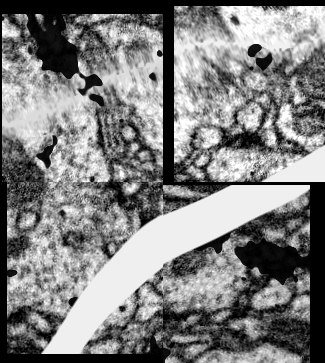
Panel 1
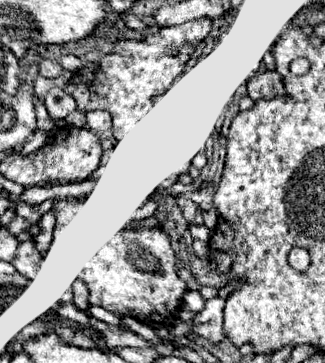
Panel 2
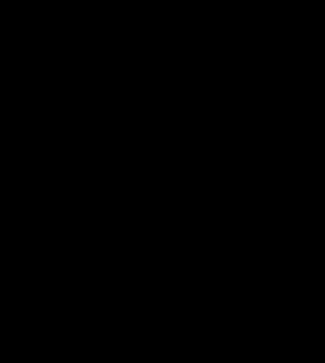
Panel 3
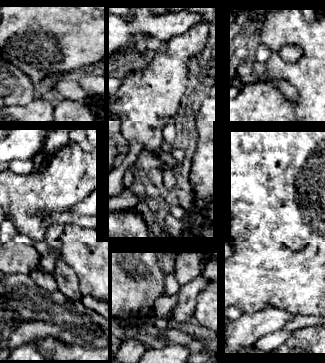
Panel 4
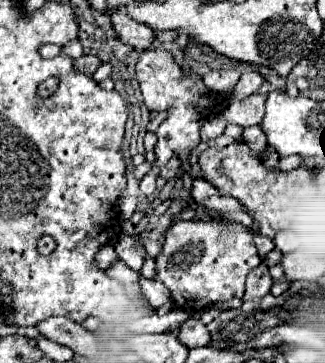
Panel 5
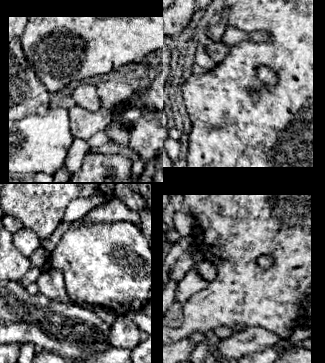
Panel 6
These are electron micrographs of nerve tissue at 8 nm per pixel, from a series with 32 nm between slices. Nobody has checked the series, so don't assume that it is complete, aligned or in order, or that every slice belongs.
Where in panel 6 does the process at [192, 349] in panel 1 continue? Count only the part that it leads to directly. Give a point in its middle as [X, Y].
[127, 335]

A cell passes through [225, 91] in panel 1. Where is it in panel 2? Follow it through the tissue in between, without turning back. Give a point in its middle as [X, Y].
[140, 71]

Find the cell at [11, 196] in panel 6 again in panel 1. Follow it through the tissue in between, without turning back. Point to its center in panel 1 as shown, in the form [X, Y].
[239, 164]

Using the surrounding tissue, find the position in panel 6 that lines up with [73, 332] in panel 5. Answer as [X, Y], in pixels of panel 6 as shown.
[237, 342]

